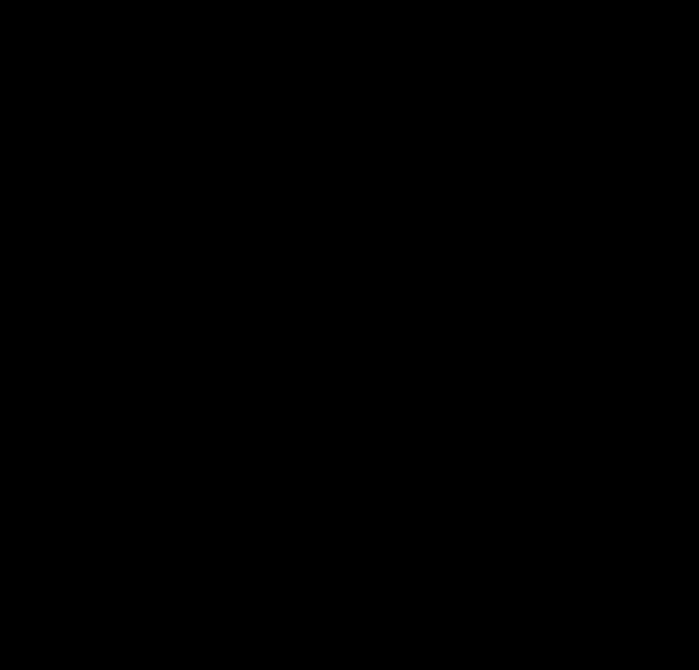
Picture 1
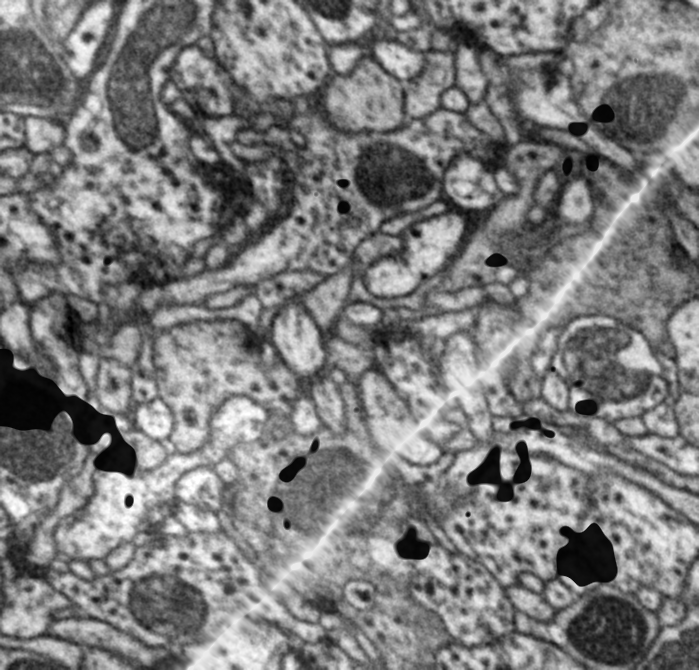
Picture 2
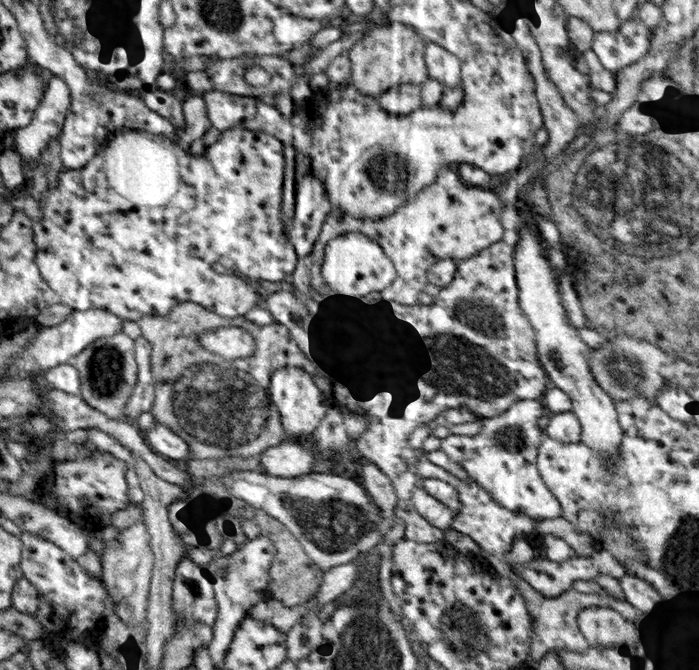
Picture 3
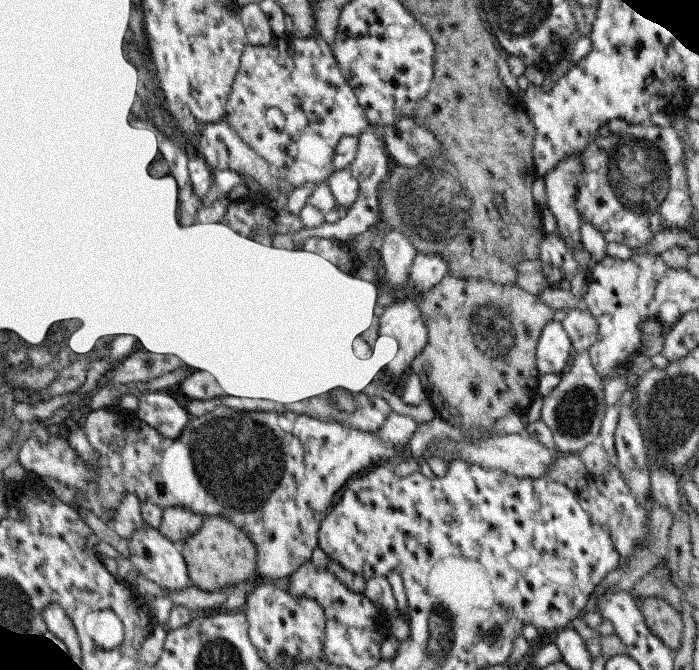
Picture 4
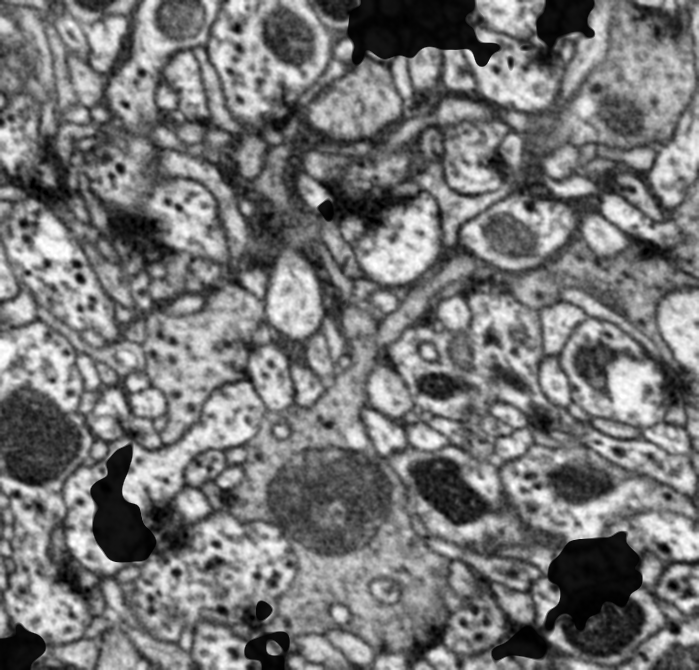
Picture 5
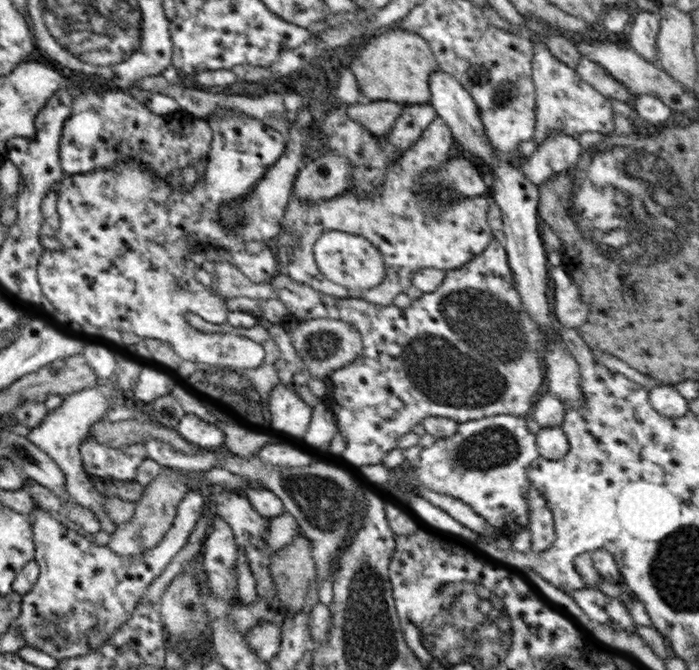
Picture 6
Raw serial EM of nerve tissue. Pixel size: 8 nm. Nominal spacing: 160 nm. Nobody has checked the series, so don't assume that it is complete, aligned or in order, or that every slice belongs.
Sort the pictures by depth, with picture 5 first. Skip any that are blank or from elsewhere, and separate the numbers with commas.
5, 2, 4, 3, 6

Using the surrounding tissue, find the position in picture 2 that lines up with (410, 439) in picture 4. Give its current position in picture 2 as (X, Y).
(249, 277)

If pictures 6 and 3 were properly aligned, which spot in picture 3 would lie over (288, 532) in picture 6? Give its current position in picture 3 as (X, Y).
(282, 542)

